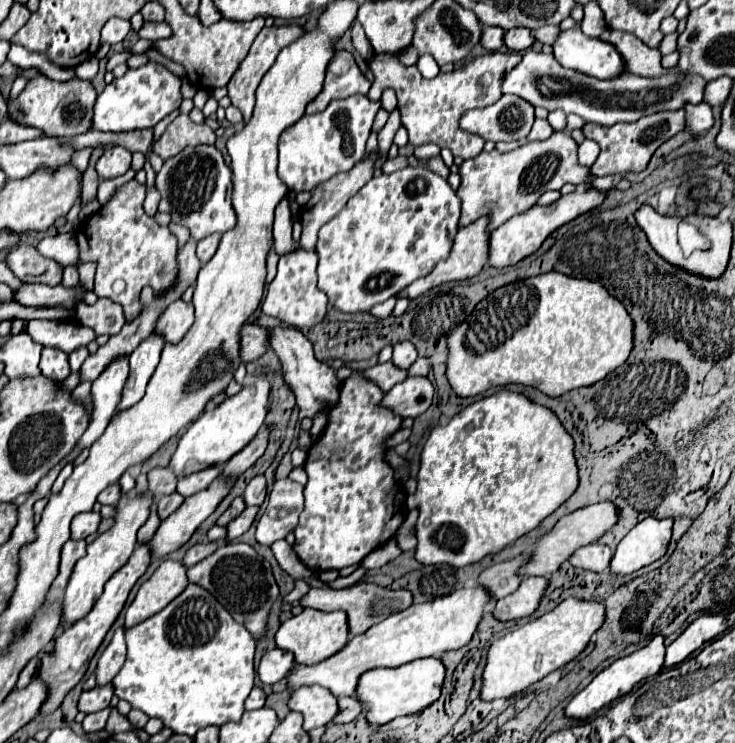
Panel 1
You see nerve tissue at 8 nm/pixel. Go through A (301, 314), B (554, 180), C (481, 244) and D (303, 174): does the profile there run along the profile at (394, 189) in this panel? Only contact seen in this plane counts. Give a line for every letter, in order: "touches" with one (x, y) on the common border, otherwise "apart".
A: touches (317, 279)
B: touches (460, 208)
C: touches (433, 267)
D: apart

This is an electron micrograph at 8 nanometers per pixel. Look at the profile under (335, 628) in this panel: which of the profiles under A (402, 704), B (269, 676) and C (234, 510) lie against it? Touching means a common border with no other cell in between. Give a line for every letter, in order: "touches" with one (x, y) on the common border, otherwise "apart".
A: apart
B: touches (289, 652)
C: apart

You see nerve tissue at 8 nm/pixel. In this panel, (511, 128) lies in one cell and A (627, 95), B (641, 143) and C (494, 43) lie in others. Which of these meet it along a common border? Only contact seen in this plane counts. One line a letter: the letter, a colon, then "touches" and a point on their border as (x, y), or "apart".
A: touches (519, 97)
B: apart
C: apart

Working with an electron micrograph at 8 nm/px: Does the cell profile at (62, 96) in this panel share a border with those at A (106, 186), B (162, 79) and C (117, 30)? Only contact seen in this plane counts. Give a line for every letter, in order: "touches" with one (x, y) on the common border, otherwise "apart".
A: apart
B: touches (93, 111)
C: apart

